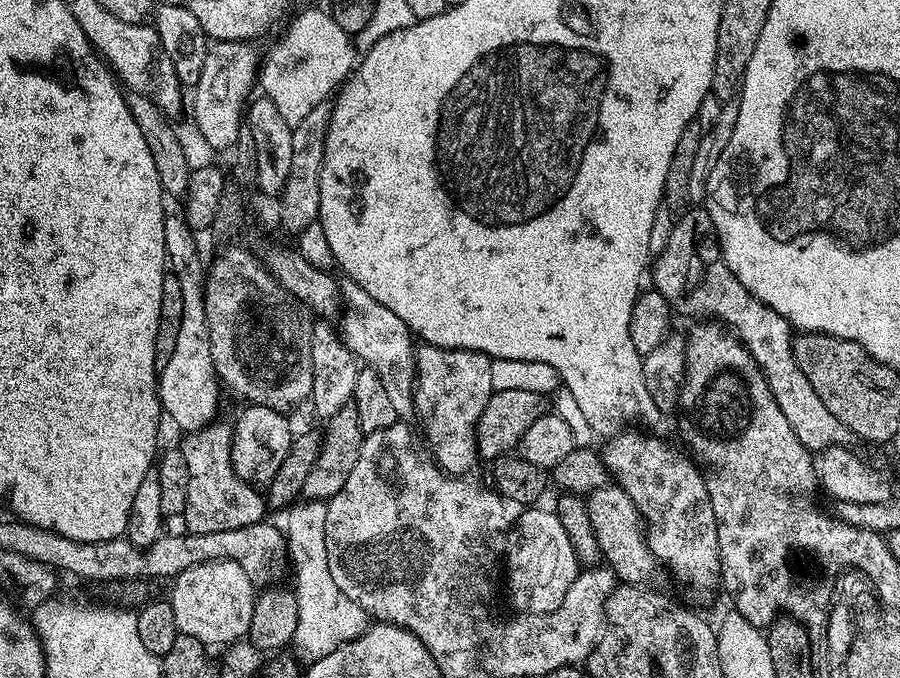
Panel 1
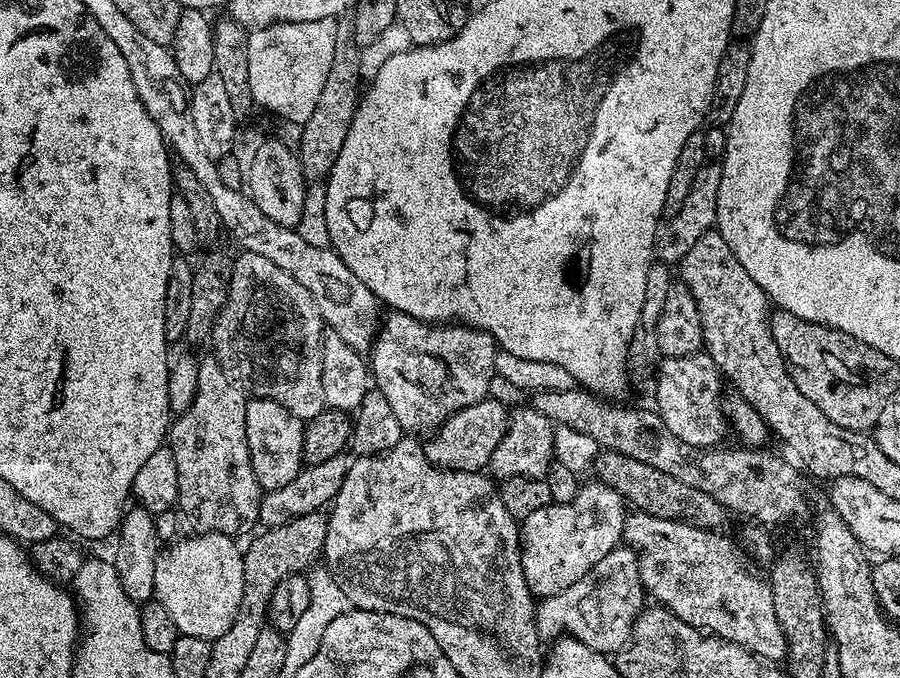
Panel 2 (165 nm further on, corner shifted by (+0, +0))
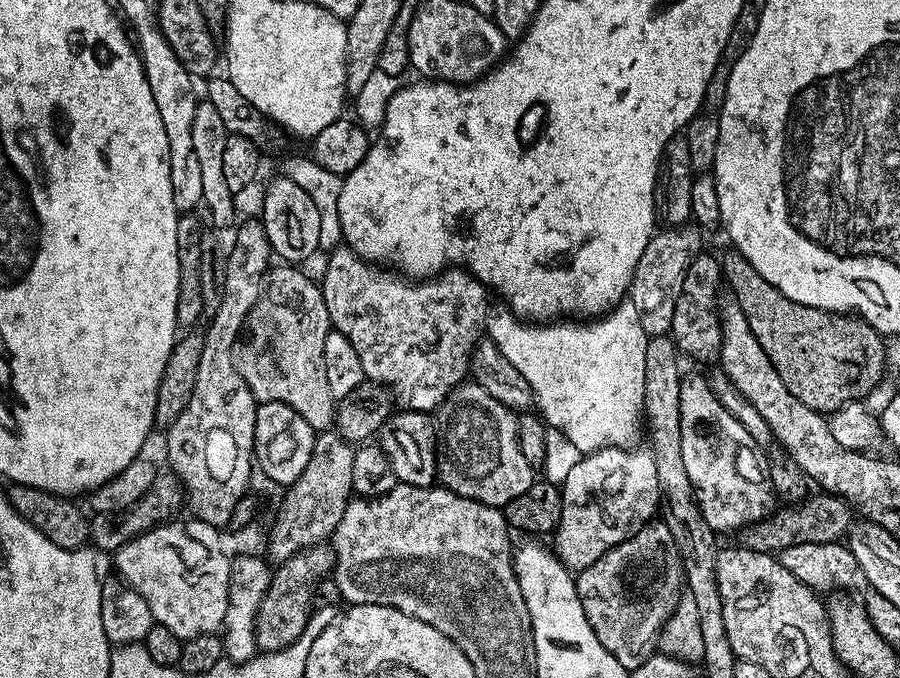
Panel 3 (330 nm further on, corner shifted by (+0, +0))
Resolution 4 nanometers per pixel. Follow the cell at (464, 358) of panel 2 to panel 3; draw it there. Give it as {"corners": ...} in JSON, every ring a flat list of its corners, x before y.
{"corners":[[347,246,335,249,329,256,332,257,329,258,328,265,324,268,324,280,322,279,322,291,324,293,328,318,331,327,335,331,346,334,346,338,350,338,354,350,358,350,358,359,362,361,362,370,365,377,374,383,389,385,401,409,428,414,439,408,444,403,444,399,452,392,452,389,457,388,459,384,465,383,466,377,469,375,469,355,472,349,476,347,477,341,481,339,482,329,485,327,486,317,490,311,490,303,488,304,488,296,490,297,489,289,485,288,480,281,475,280,467,270,460,266,446,268,438,276,415,280,405,278,400,274,391,274,392,276,388,276,387,270,384,269,387,267,381,266,376,262,363,260,357,252,352,251]]}

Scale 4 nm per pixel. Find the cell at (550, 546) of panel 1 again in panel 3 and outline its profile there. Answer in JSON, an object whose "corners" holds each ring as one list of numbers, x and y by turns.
{"corners":[[613,446,599,448,596,452,581,455,580,461,574,470,567,475,560,497,562,498,562,514,554,533,554,551,556,557,569,570,588,568,602,554,606,554,614,546,626,542,657,515,660,507,658,471,651,451,647,447]]}

